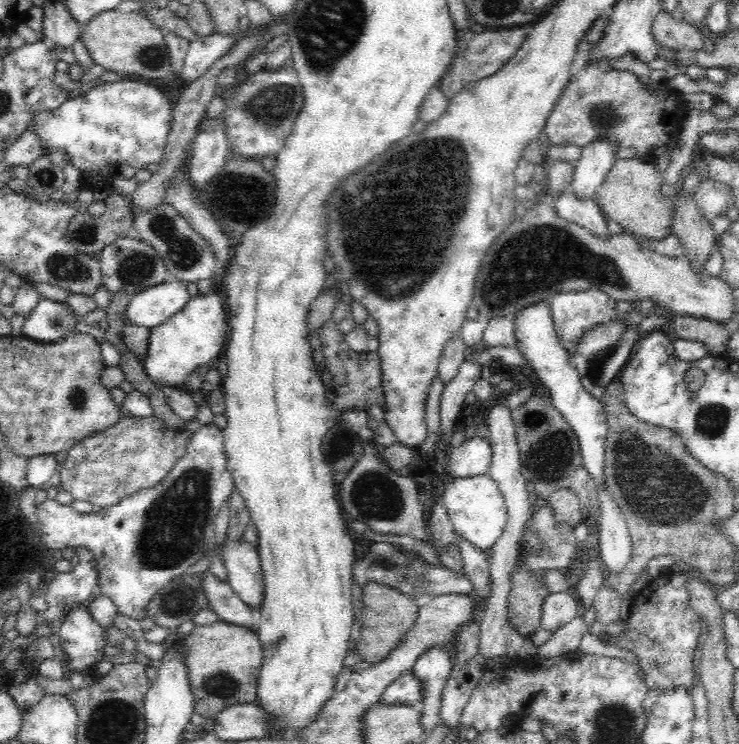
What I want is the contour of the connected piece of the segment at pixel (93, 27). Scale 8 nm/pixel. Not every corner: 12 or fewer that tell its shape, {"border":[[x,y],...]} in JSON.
{"border":[[138,10],[98,13],[82,29],[93,62],[164,78],[162,30]]}

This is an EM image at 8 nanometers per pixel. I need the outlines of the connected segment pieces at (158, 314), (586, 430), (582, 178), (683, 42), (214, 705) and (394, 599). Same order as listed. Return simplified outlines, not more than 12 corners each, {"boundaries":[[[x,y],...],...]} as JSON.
{"boundaries":[[[185,281],[131,295],[127,323],[162,324],[190,300]],[[548,302],[514,314],[516,348],[604,487],[608,424],[558,342]],[[616,141],[581,148],[572,189],[594,199],[616,158]],[[663,10],[652,28],[654,41],[668,50],[700,52],[703,34]],[[219,620],[182,641],[194,713],[256,703],[256,631]],[[363,589],[361,663],[379,664],[416,622],[413,597]]]}

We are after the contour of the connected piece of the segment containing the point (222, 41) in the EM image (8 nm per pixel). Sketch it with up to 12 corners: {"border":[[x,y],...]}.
{"border":[[213,33],[189,44],[180,77],[206,74],[239,36]]}

